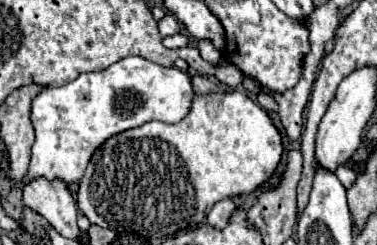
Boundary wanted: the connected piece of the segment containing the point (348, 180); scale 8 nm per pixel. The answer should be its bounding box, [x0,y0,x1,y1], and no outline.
[334,166,356,188]

